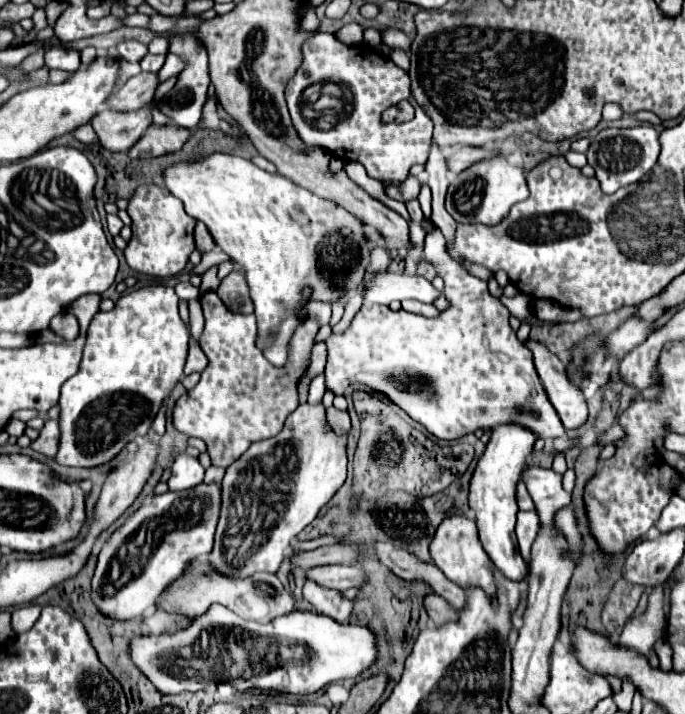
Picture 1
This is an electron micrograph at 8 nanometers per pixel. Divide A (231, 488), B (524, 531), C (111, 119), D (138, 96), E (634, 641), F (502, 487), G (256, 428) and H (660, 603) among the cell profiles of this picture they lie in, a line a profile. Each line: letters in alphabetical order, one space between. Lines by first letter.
A
B
C
D
E H
F
G

